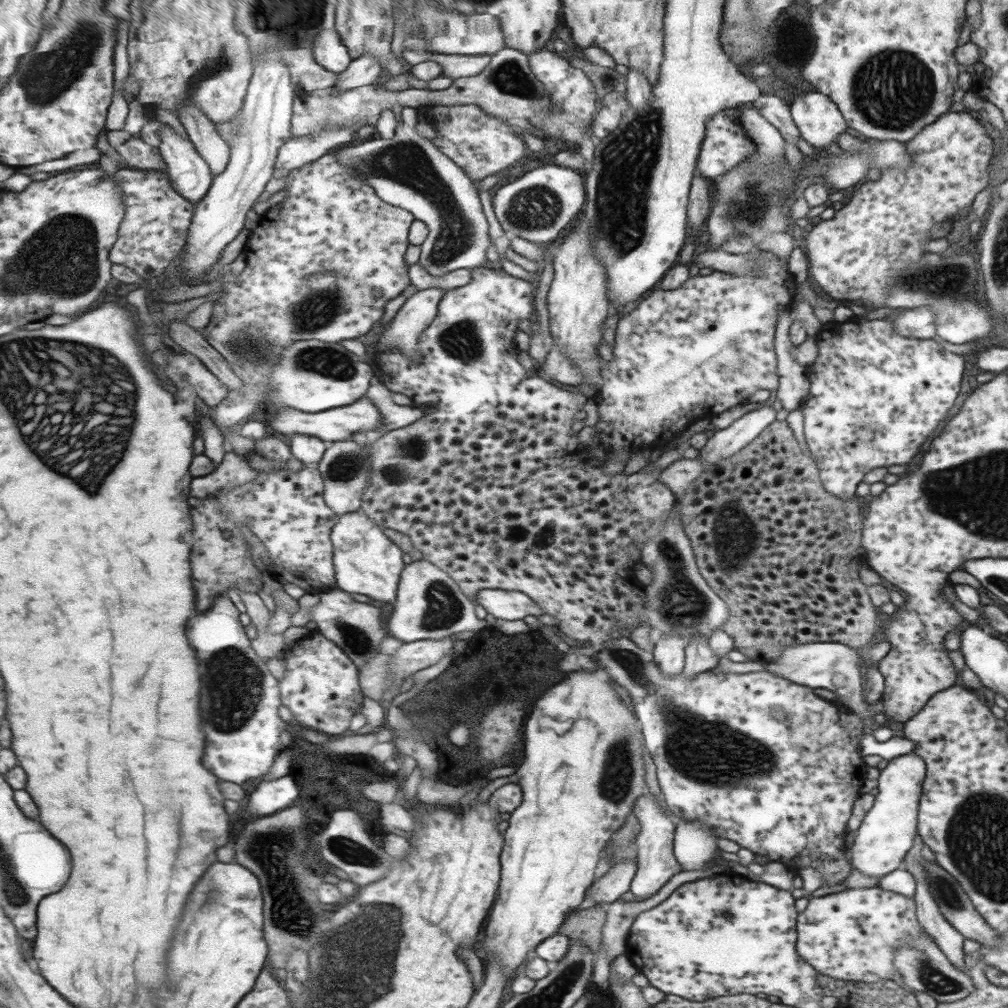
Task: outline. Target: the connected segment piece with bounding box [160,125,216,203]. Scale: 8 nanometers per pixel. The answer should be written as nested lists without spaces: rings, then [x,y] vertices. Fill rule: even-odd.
[[[166,125],[161,130],[160,148],[169,164],[168,173],[175,190],[192,202],[202,202],[211,192],[216,174],[196,143]]]

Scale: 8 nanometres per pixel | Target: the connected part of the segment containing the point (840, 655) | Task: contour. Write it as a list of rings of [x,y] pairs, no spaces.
[[[810,642],[785,646],[781,651],[782,654],[778,658],[768,662],[762,661],[766,671],[802,686],[827,688],[839,695],[843,693],[850,700],[843,703],[842,706],[857,714],[862,722],[866,720],[868,703],[864,703],[862,700],[861,692],[864,686],[860,668],[858,668],[858,652],[855,648],[839,642]]]

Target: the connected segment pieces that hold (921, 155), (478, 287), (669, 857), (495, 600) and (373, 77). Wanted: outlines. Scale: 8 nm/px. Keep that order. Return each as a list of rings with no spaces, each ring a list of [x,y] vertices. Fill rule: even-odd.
[[[967,110],[944,114],[940,122],[928,126],[924,134],[914,137],[906,146],[912,146],[908,150],[912,150],[910,153],[916,158],[908,170],[884,169],[878,180],[868,181],[856,189],[848,204],[835,211],[830,220],[809,227],[805,251],[809,274],[833,300],[848,301],[857,308],[881,308],[898,278],[896,272],[902,272],[922,258],[934,224],[944,222],[944,218],[948,220],[964,208],[970,210],[976,194],[990,182],[988,164],[994,152],[992,140]]]
[[[480,267],[472,270],[472,280],[466,286],[448,290],[447,294],[438,304],[435,321],[419,337],[420,352],[423,353],[422,362],[413,362],[402,351],[391,348],[379,349],[375,353],[374,367],[379,370],[378,378],[386,386],[392,386],[391,392],[400,392],[410,396],[416,404],[432,404],[438,408],[450,406],[466,406],[468,402],[478,404],[492,404],[498,406],[500,402],[508,400],[514,392],[518,382],[527,378],[526,372],[518,364],[518,350],[514,340],[519,323],[530,320],[534,312],[534,288],[530,281],[514,278],[504,271]]]
[[[646,792],[638,798],[634,807],[634,815],[636,815],[641,829],[635,839],[637,872],[630,880],[629,890],[638,900],[643,901],[656,894],[672,877],[682,872],[682,867],[673,853],[673,840],[677,825],[664,812],[664,808],[656,802],[656,798],[651,793]]]
[[[483,590],[475,600],[494,618],[509,621],[522,620],[525,616],[544,614],[544,608],[524,591],[518,590]]]
[[[363,54],[354,59],[346,72],[340,74],[336,87],[339,91],[352,90],[361,86],[374,85],[382,74],[383,66],[371,54]]]

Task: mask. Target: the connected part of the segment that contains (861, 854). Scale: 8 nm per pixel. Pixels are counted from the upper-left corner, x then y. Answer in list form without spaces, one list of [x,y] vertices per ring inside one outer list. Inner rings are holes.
[[[912,752],[888,761],[880,771],[879,793],[875,796],[874,806],[856,830],[855,841],[849,850],[852,866],[858,873],[882,878],[903,866],[906,853],[914,846],[914,836],[919,832],[919,802],[923,796],[926,770],[924,760]]]

